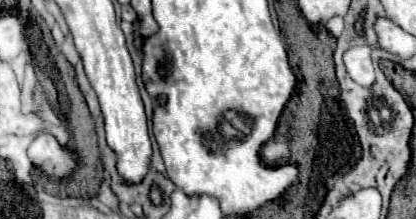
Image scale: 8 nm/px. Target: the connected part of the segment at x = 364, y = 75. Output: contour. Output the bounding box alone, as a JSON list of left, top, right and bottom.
[344,46,374,88]

